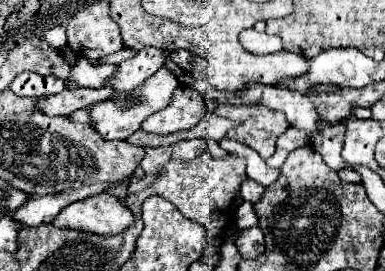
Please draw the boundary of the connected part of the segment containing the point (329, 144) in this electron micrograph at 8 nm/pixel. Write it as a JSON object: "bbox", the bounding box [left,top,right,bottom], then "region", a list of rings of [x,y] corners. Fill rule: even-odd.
{"bbox":[311,123,353,171],"region":[[[337,123],[337,125],[323,125],[321,137],[311,137],[311,147],[319,155],[323,155],[323,161],[333,171],[343,169],[343,167],[353,167],[353,165],[345,165],[343,159],[341,159],[343,133],[345,133],[345,125],[343,123]]]}

